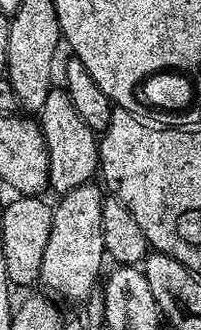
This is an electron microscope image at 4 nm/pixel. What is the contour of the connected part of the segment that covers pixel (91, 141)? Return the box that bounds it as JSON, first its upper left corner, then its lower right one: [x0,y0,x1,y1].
[40,88,99,195]

